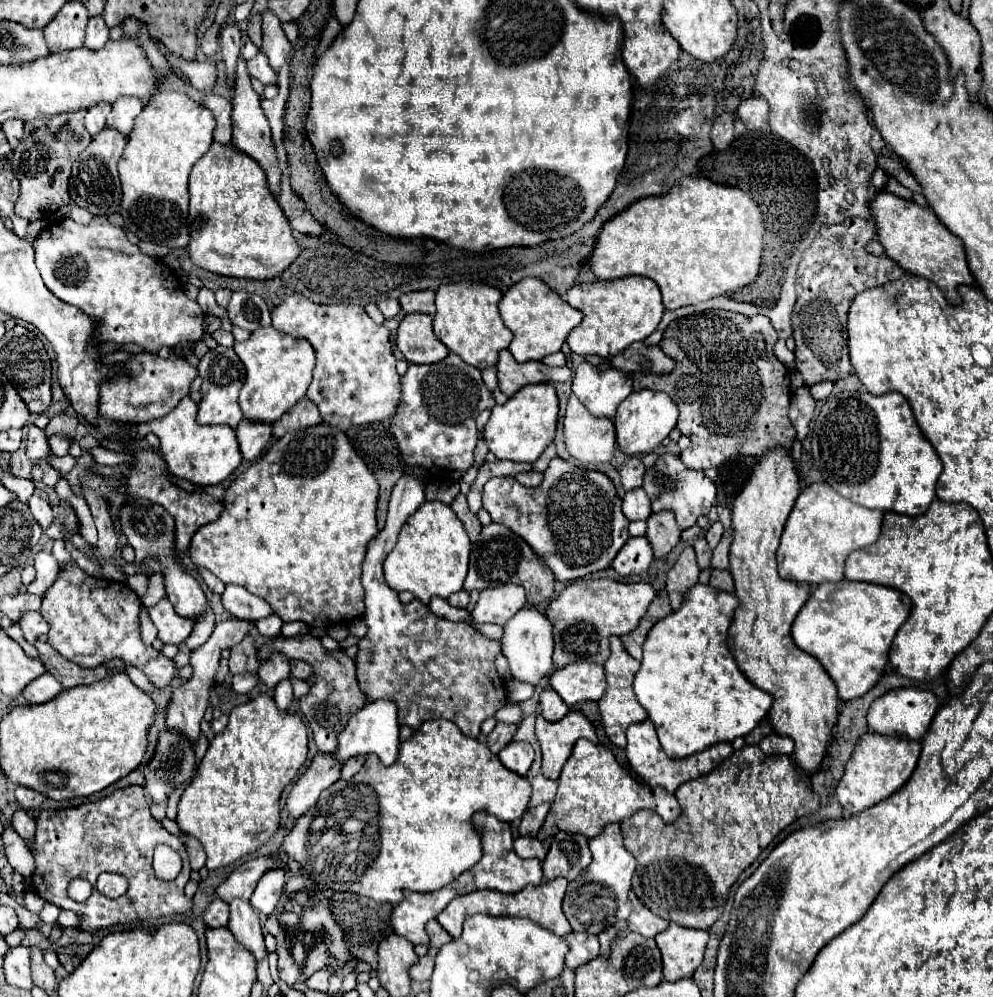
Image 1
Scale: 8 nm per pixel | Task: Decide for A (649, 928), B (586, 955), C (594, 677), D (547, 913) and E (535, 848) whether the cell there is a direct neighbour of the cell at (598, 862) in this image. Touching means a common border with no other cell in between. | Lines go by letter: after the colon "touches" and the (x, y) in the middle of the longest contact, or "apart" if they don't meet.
A: touches (630, 906)
B: touches (584, 931)
C: apart
D: touches (562, 908)
E: apart

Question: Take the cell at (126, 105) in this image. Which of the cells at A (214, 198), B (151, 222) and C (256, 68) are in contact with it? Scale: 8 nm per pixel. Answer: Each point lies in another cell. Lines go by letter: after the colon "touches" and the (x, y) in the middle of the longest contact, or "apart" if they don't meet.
A: apart
B: touches (135, 119)
C: apart

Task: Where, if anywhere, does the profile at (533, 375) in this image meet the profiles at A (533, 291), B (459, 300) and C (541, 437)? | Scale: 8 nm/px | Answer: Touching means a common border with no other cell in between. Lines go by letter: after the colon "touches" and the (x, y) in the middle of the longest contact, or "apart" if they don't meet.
A: touches (521, 362)
B: touches (498, 355)
C: touches (530, 384)

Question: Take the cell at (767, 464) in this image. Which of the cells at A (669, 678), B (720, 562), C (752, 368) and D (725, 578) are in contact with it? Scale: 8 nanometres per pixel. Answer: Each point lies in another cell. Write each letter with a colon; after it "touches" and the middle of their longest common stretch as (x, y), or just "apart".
A: touches (737, 663)
B: touches (729, 550)
C: touches (773, 449)
D: touches (733, 580)

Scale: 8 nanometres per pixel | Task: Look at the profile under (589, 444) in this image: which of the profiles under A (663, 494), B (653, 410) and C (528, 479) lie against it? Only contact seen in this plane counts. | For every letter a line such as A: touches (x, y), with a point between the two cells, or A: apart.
A: apart
B: touches (615, 433)
C: apart

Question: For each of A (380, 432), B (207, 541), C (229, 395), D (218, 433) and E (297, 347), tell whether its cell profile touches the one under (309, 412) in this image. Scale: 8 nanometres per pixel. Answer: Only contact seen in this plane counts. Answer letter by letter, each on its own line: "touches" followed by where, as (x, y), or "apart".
A: apart
B: touches (299, 429)
C: apart
D: apart
E: touches (289, 409)

